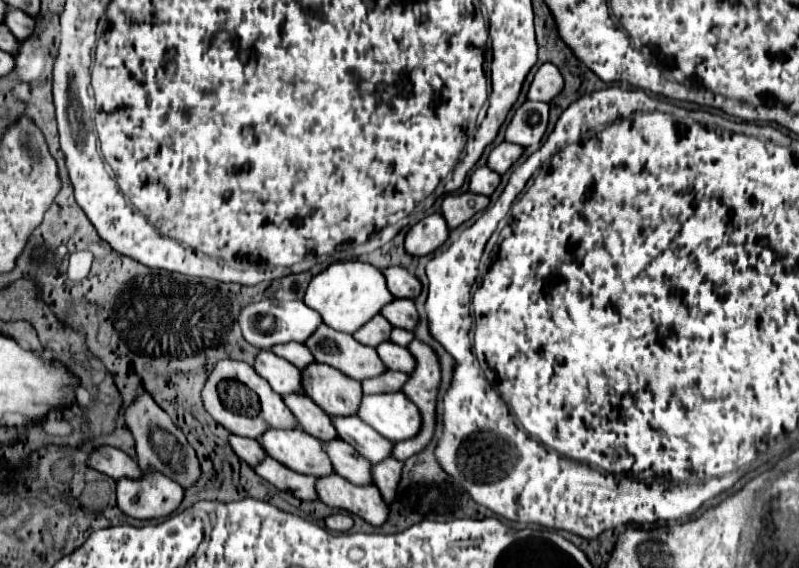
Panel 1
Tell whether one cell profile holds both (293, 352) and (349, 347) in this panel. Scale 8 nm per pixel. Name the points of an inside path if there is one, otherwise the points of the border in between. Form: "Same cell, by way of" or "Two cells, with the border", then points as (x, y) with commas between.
Two cells, with the border (305, 343), (305, 346), (307, 346), (307, 348), (311, 351), (314, 361)

